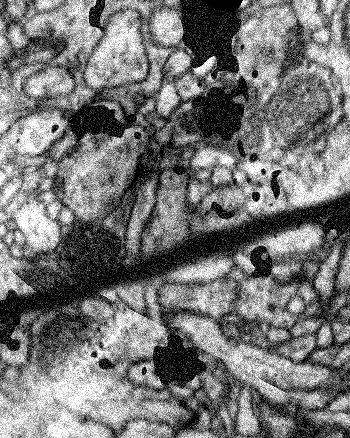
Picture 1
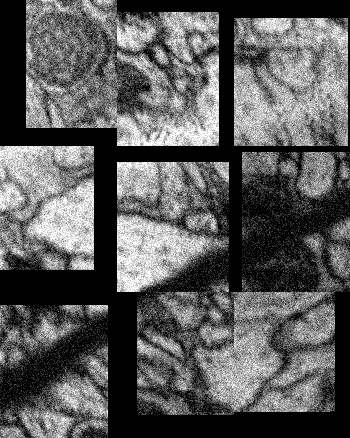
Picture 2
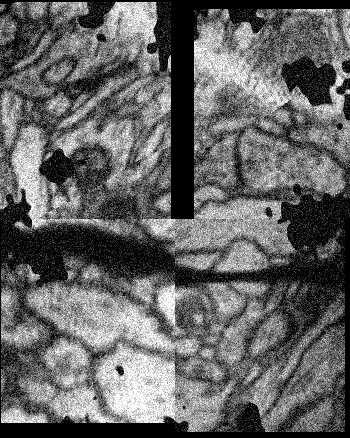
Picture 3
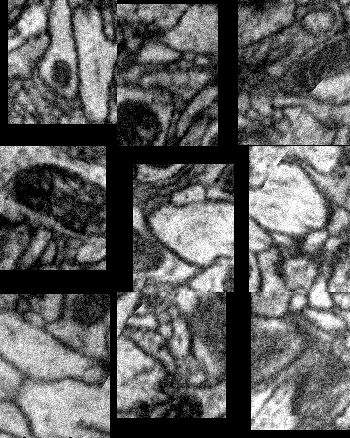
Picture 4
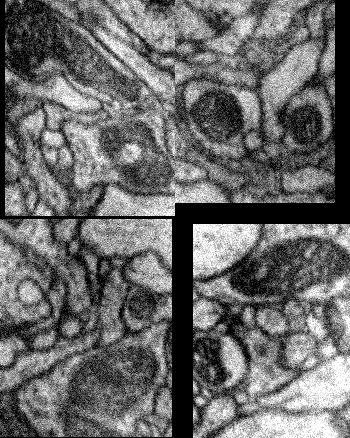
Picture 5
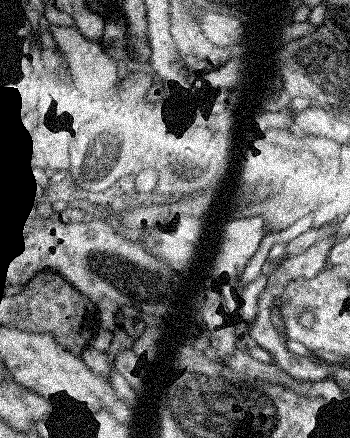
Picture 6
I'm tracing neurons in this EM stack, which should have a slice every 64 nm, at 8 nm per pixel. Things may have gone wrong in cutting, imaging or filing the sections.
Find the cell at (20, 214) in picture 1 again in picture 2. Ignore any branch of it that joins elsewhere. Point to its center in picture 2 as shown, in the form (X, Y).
(317, 173)

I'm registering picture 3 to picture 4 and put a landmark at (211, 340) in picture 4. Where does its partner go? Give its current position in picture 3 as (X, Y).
(253, 345)

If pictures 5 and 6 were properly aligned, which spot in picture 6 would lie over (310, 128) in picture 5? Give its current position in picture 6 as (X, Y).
(94, 158)

